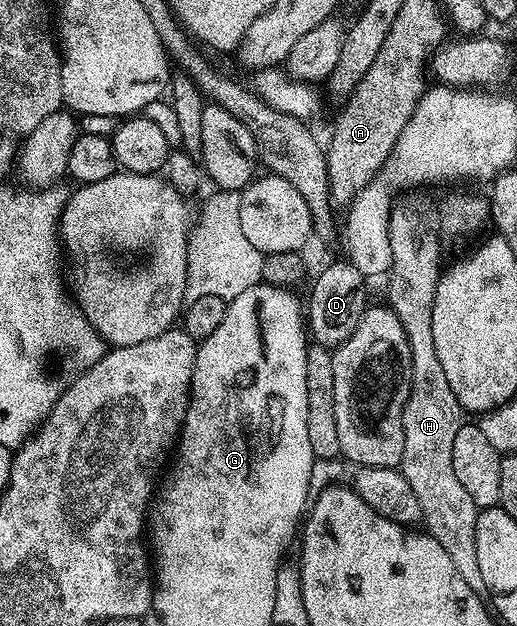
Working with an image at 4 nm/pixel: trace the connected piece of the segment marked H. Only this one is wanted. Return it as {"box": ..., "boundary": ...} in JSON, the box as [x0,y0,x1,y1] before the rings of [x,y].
{"box":[385,201,487,595],"boundary":[[[403,201],[392,208],[387,230],[393,261],[385,281],[385,301],[405,331],[411,356],[411,390],[403,408],[405,451],[401,471],[421,503],[426,532],[449,554],[453,567],[457,567],[457,575],[465,579],[474,593],[483,595],[487,588],[477,564],[475,542],[479,510],[453,471],[453,439],[465,424],[465,410],[457,403],[457,395],[453,395],[449,379],[445,379],[445,371],[441,371],[441,359],[437,359],[437,350],[433,348],[433,299],[441,272],[441,226],[434,208],[423,209],[419,201]]]}

